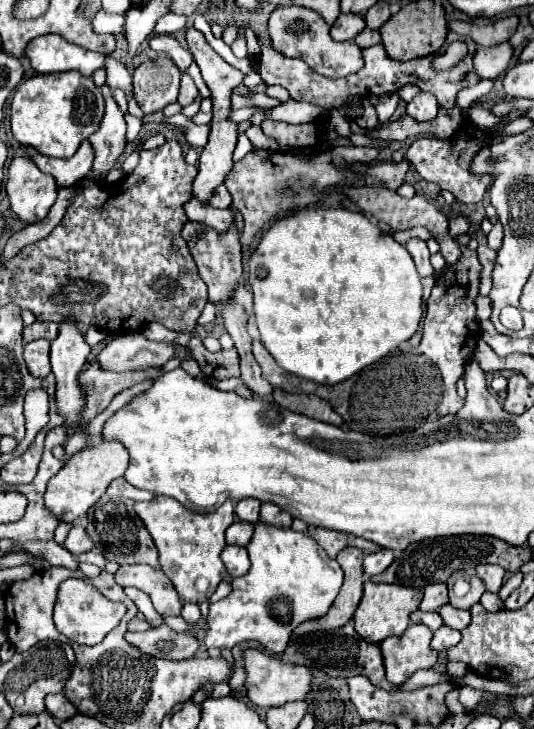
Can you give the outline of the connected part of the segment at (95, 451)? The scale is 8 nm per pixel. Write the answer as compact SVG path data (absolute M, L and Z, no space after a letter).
M102 439L102 443L92 447L82 447L78 453L74 453L64 467L50 479L48 491L44 495L44 501L48 509L60 519L60 521L74 521L76 517L84 515L106 491L110 481L124 475L128 467L128 451L120 441L108 441Z

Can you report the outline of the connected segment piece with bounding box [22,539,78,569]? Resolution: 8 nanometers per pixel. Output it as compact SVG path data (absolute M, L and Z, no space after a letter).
M50 539L50 541L26 541L26 543L22 545L22 549L24 549L26 553L44 557L46 561L52 563L52 567L78 569L76 557L74 557L68 549L64 549L62 545L58 545L54 539Z

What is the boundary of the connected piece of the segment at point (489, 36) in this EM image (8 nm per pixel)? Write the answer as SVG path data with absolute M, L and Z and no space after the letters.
M510 15L506 19L498 19L496 23L490 25L472 25L466 21L448 21L448 27L458 33L458 35L466 35L470 37L476 45L500 45L510 41L510 37L514 35L516 27L518 27L518 17Z

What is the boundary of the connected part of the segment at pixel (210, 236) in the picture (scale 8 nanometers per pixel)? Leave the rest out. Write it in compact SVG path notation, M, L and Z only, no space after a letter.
M212 227L204 233L204 241L190 245L190 253L198 265L198 273L208 285L210 301L224 301L232 293L232 285L242 279L242 253L236 245L238 229L232 229L228 237L216 237Z

